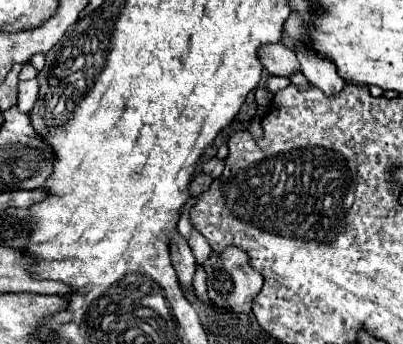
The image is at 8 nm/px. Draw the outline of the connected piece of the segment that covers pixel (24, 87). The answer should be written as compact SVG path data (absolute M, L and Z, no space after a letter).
M32 79L27 81L19 81L18 84L18 109L25 114L28 114L39 97L39 82Z

